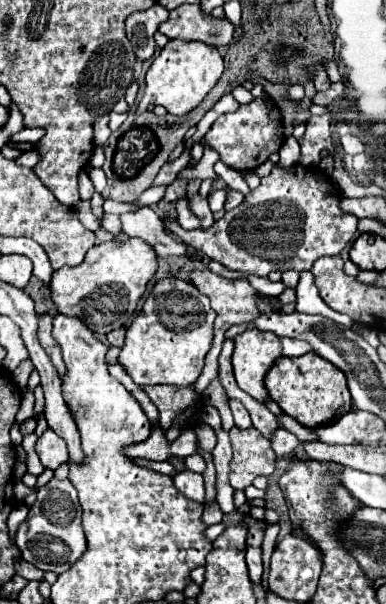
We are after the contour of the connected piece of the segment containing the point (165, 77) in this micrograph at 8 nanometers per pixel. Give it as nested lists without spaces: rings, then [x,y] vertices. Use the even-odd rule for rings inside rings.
[[[168,41],[146,73],[144,101],[148,105],[162,105],[170,115],[182,117],[202,103],[202,99],[222,77],[222,71],[222,55],[212,45],[202,45],[198,41]]]

